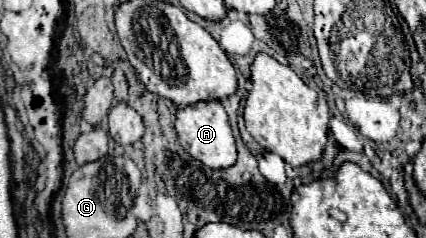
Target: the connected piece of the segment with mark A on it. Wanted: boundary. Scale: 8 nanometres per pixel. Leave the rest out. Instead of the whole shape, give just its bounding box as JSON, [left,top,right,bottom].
[175,103,237,169]

